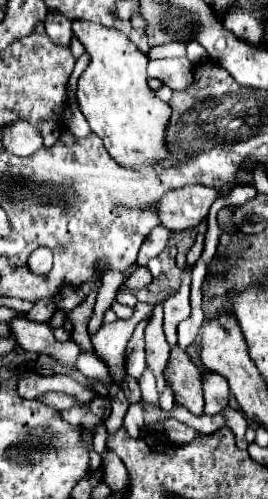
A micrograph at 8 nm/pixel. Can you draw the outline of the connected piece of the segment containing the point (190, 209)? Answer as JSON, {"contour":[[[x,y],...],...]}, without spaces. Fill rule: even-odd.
{"contour":[[[186,185],[168,191],[158,203],[150,205],[150,209],[158,213],[162,227],[178,233],[188,227],[196,227],[208,215],[208,209],[216,197],[218,189],[204,185]]]}

